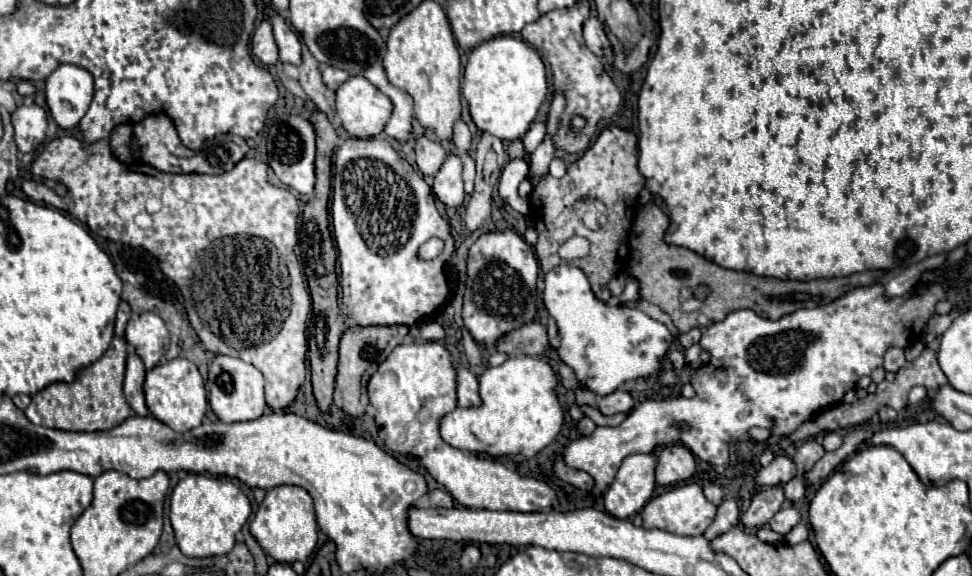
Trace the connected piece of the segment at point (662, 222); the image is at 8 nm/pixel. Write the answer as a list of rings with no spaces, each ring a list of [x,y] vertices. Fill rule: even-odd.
[[[654,203],[644,205],[644,209],[638,213],[634,227],[632,227],[632,261],[630,261],[630,271],[632,275],[640,281],[640,295],[642,299],[658,305],[664,313],[668,313],[678,327],[678,331],[690,331],[692,327],[698,327],[698,317],[706,315],[710,323],[722,321],[728,313],[738,311],[738,309],[754,309],[758,315],[768,317],[768,319],[780,319],[788,313],[794,313],[798,309],[814,309],[818,305],[828,305],[840,297],[844,297],[848,291],[856,287],[866,287],[874,285],[880,281],[886,271],[862,271],[850,277],[842,279],[814,279],[814,281],[782,281],[774,277],[758,277],[752,273],[740,273],[740,271],[730,271],[720,265],[714,265],[712,261],[704,259],[702,255],[684,249],[684,247],[674,247],[664,241],[664,233],[670,225],[668,215],[664,217],[662,209],[656,207]],[[698,285],[708,285],[710,295],[702,303],[702,307],[694,313],[684,313],[680,309],[680,291],[682,289],[696,289]]]

